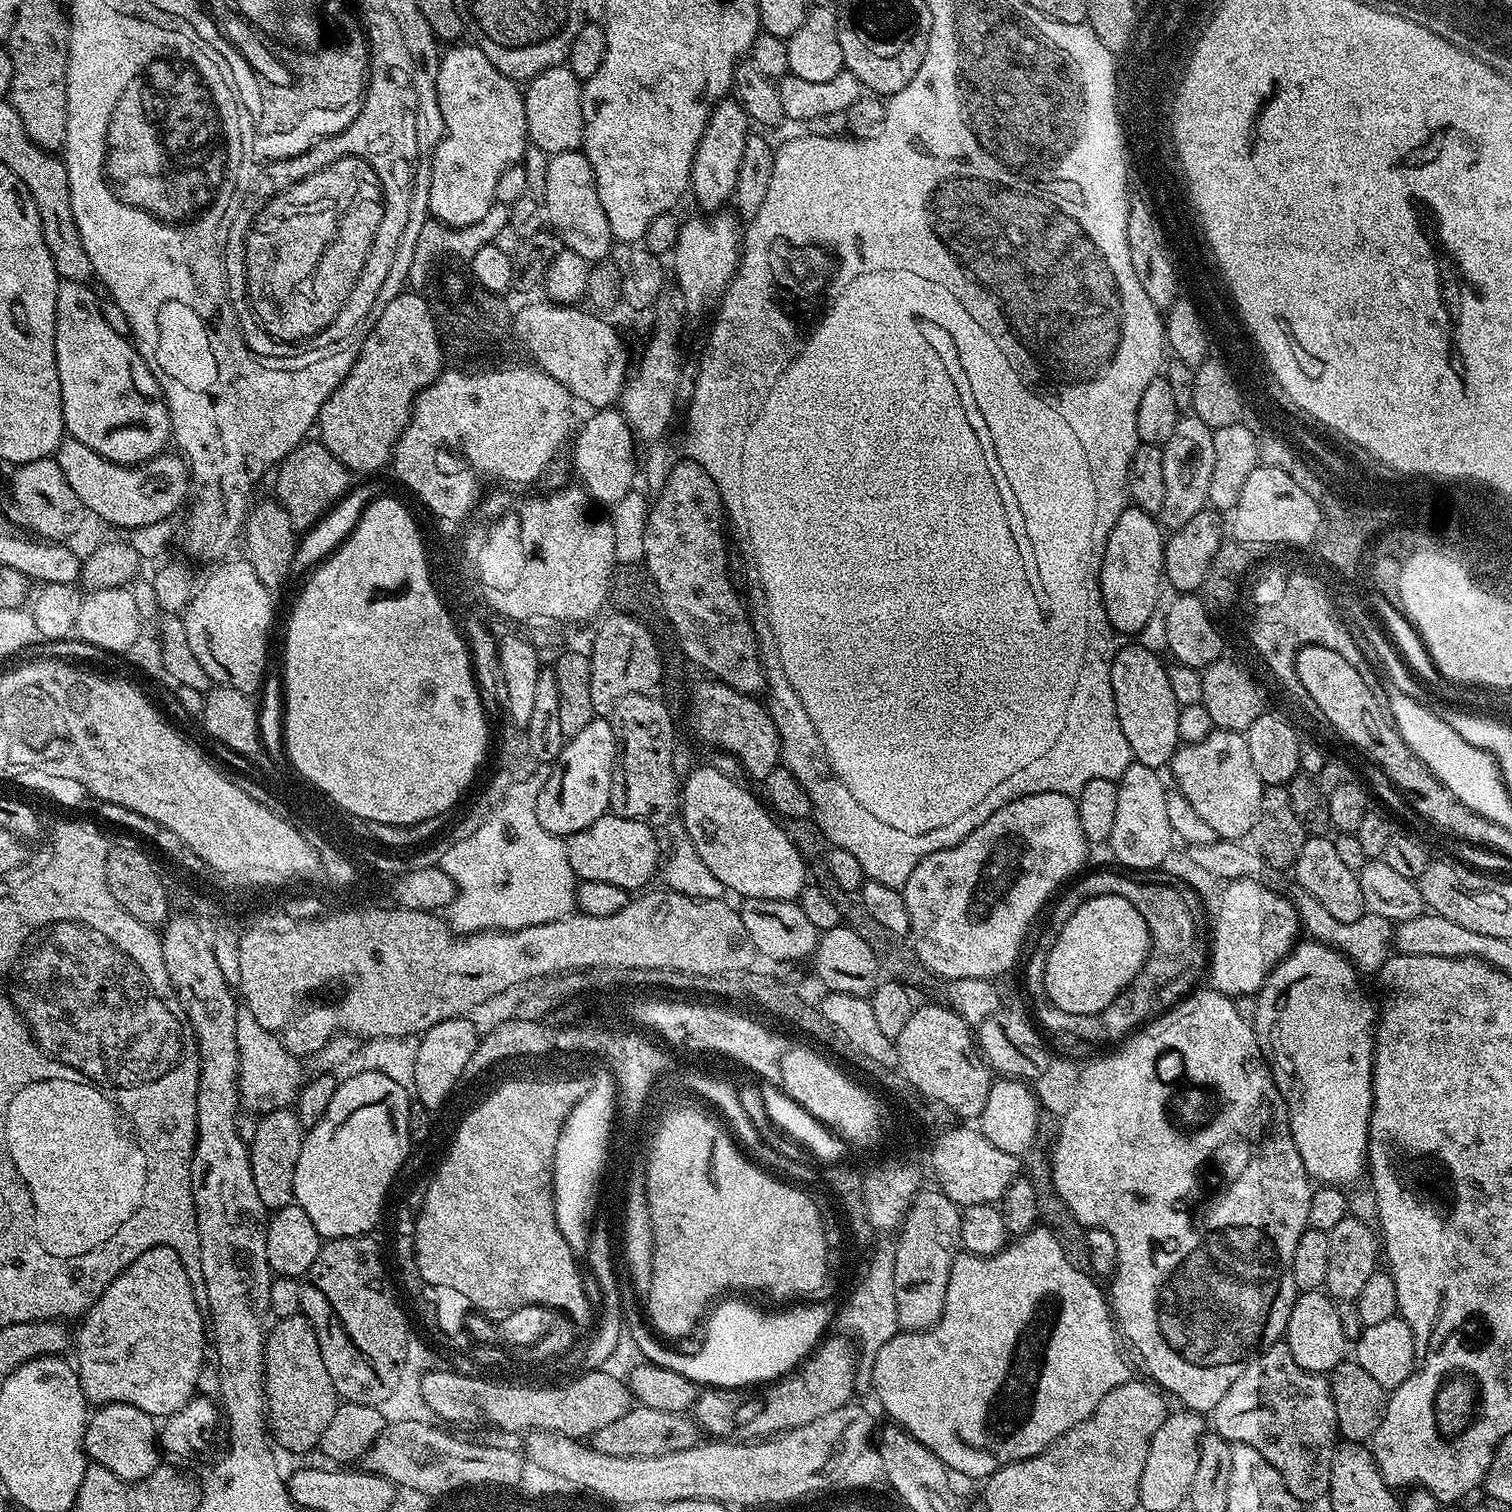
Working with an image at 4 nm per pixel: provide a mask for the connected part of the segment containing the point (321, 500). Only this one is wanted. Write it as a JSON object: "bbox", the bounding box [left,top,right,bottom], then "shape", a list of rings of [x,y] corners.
{"bbox":[274,442,354,530],"shape":[[[319,442],[299,444],[285,460],[279,461],[274,475],[275,495],[286,514],[290,514],[292,527],[297,530],[310,529],[319,522],[347,495],[354,480],[354,473],[342,462],[338,462],[338,458],[334,458],[334,454],[330,454],[330,450],[326,450],[326,446]]]}

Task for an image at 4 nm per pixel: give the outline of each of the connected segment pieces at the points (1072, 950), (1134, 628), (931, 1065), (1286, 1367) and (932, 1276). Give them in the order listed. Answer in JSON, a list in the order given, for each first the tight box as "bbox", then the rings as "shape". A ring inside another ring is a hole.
[{"bbox":[1045,895,1148,1016],"shape":[[[1113,895],[1090,898],[1078,906],[1050,946],[1045,970],[1050,1004],[1079,1016],[1094,1016],[1106,1010],[1142,970],[1148,942],[1147,924],[1126,898]]]},{"bbox":[1100,506,1165,638],"shape":[[[1135,506],[1125,507],[1108,535],[1100,567],[1101,602],[1104,603],[1108,623],[1117,633],[1125,632],[1128,638],[1142,631],[1156,612],[1156,603],[1160,600],[1160,584],[1162,588],[1164,580],[1165,539],[1157,517]]]},{"bbox":[895,1004,994,1118],"shape":[[[941,1004],[913,1007],[910,1022],[895,1039],[898,1068],[922,1094],[950,1106],[957,1117],[979,1118],[994,1083],[993,1073],[978,1051],[970,1025],[951,1007]]]},{"bbox":[1210,1342,1338,1502],"shape":[[[1287,1342],[1271,1344],[1248,1363],[1214,1406],[1210,1424],[1232,1444],[1254,1446],[1282,1474],[1282,1482],[1294,1498],[1309,1502],[1328,1496],[1332,1459],[1338,1447],[1332,1385],[1327,1375],[1302,1370]]]},{"bbox":[894,1191,961,1332],"shape":[[[935,1191],[917,1192],[894,1236],[894,1297],[899,1327],[906,1332],[924,1332],[940,1320],[952,1262],[961,1247],[961,1209],[953,1200],[945,1198],[943,1191]]]}]

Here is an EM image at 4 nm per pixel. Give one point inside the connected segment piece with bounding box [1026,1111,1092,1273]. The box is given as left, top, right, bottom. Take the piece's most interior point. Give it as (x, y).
(1053, 1214)

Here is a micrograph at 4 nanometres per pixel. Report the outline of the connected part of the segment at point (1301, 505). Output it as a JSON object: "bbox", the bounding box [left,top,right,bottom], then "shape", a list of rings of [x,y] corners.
{"bbox":[1230,466,1316,540],"shape":[[[1258,466],[1246,478],[1242,494],[1232,509],[1230,524],[1244,540],[1308,540],[1316,528],[1316,508],[1295,481],[1291,471]]]}

